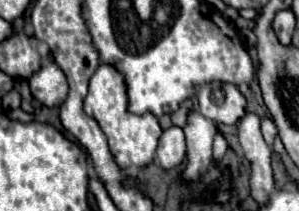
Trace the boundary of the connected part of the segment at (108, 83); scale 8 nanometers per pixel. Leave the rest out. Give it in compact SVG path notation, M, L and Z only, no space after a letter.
M99 64L99 70L89 80L85 112L99 122L103 134L109 140L111 154L123 170L127 166L137 166L137 168L147 166L155 158L157 140L163 132L155 114L137 116L137 114L131 114L127 106L129 106L129 98L127 98L127 84L123 82L123 74L119 74L119 70L115 70L115 66L111 64Z

